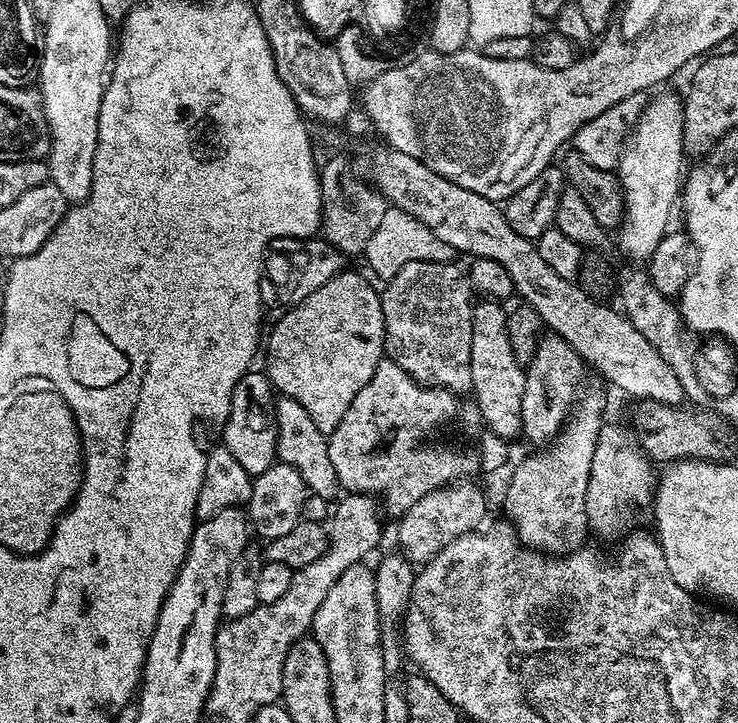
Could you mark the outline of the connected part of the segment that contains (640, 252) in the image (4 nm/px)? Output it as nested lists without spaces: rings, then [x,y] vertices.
[[[679,95],[660,96],[649,102],[648,109],[641,116],[639,113],[624,142],[618,165],[620,186],[624,189],[624,218],[618,235],[621,250],[632,260],[647,262],[650,259],[658,242],[662,242],[669,231],[672,203],[681,199],[682,177],[686,172],[683,120],[684,100]]]

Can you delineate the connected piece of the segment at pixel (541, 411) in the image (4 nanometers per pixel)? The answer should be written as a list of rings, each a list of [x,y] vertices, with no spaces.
[[[545,335],[536,345],[534,358],[526,366],[520,415],[523,435],[525,437],[528,435],[536,446],[551,441],[564,427],[564,421],[568,419],[581,391],[580,367],[582,367],[580,357],[561,336]]]

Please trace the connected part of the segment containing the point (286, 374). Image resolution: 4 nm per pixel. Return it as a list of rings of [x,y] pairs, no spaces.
[[[351,270],[338,273],[330,278],[330,282],[326,282],[326,286],[318,286],[310,298],[287,309],[284,316],[273,323],[272,333],[269,336],[267,333],[266,336],[268,383],[280,396],[294,398],[294,402],[298,402],[298,406],[310,414],[314,426],[318,426],[318,430],[325,434],[331,434],[334,426],[342,422],[342,414],[346,414],[346,409],[350,407],[350,402],[354,402],[358,390],[370,382],[374,366],[378,366],[378,362],[386,356],[381,293],[371,284],[373,281],[365,276],[359,276]]]

